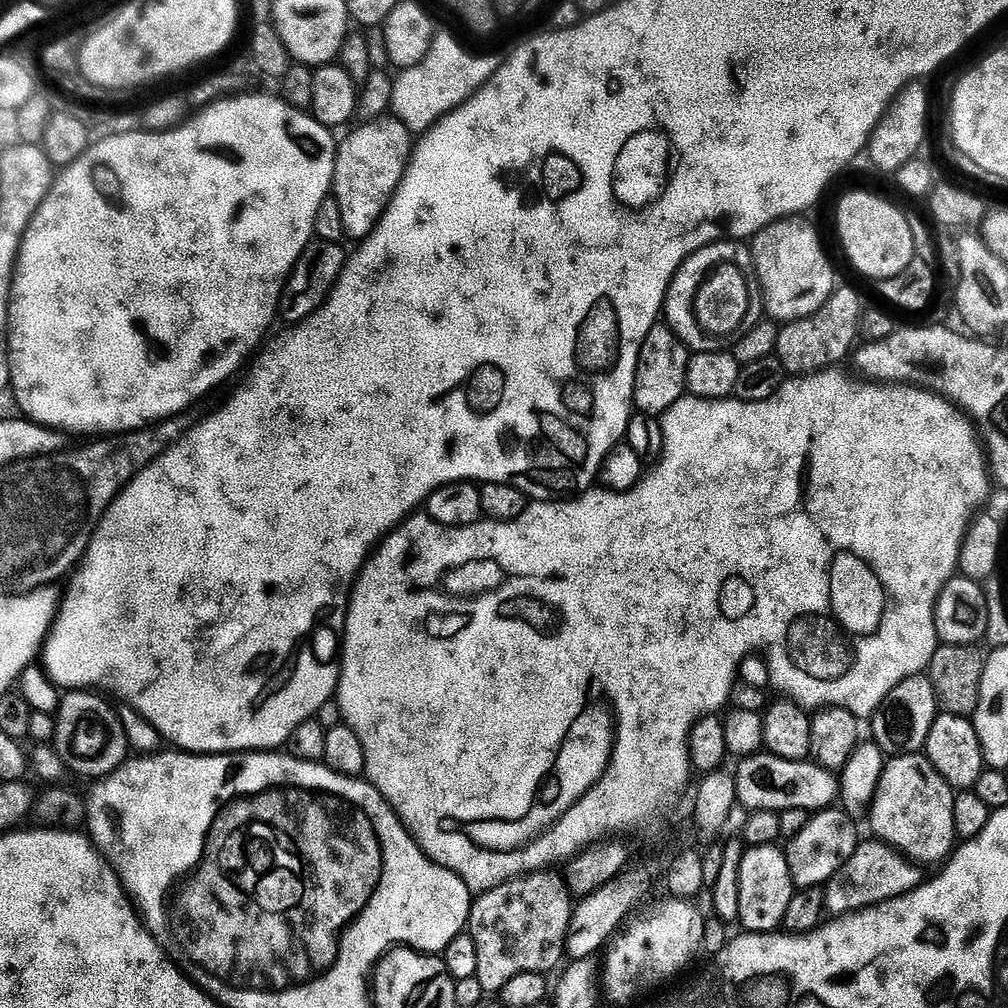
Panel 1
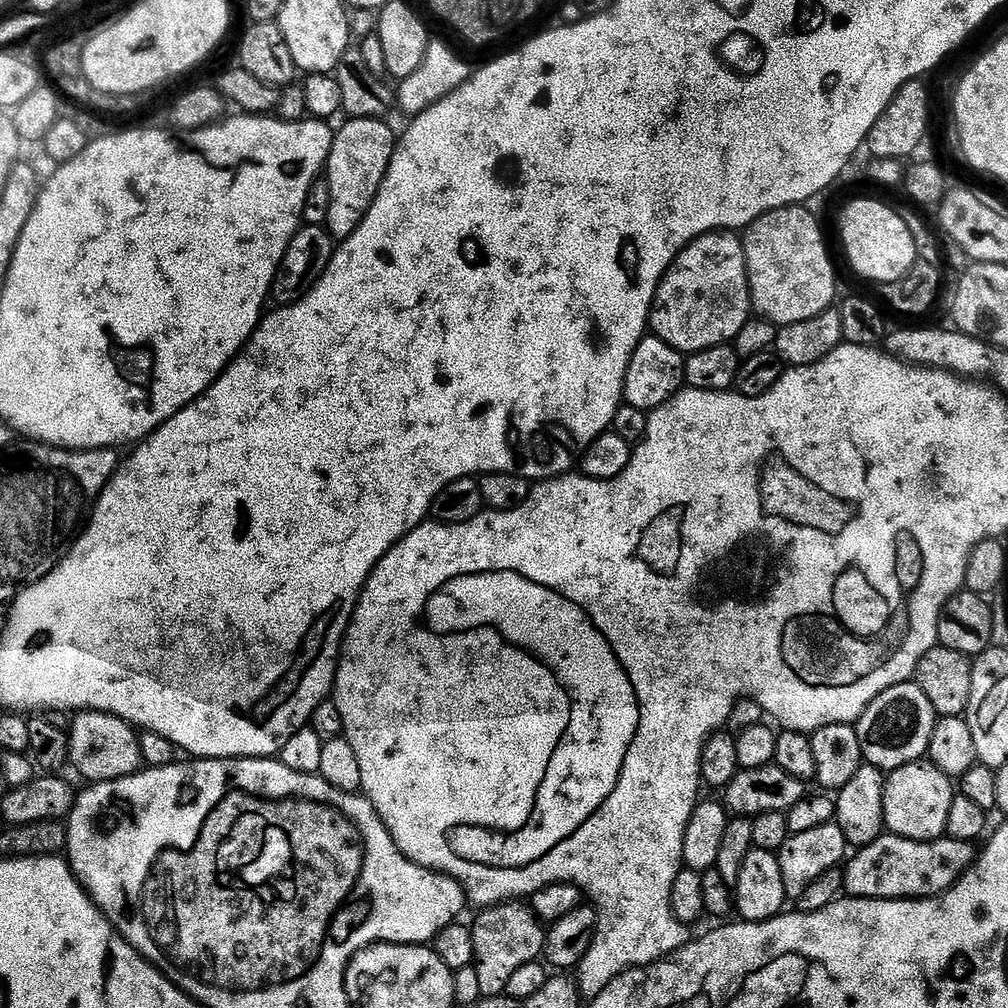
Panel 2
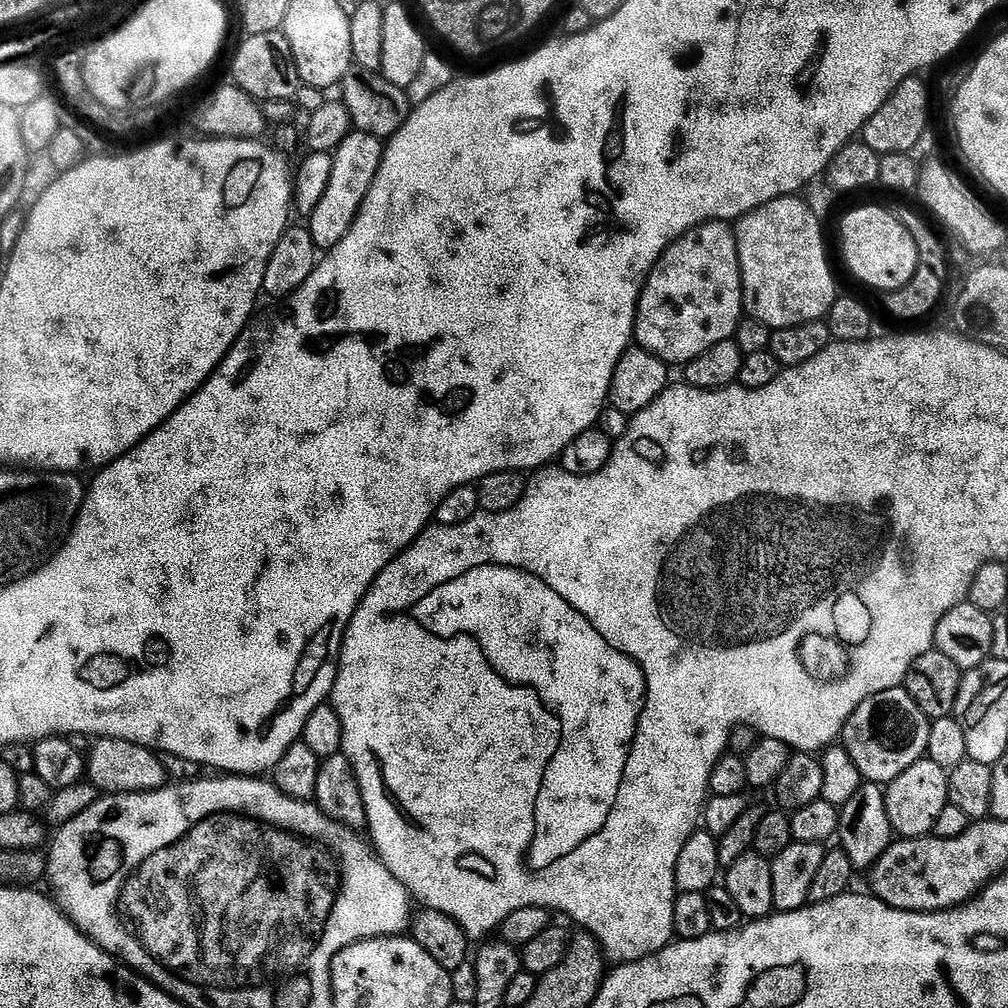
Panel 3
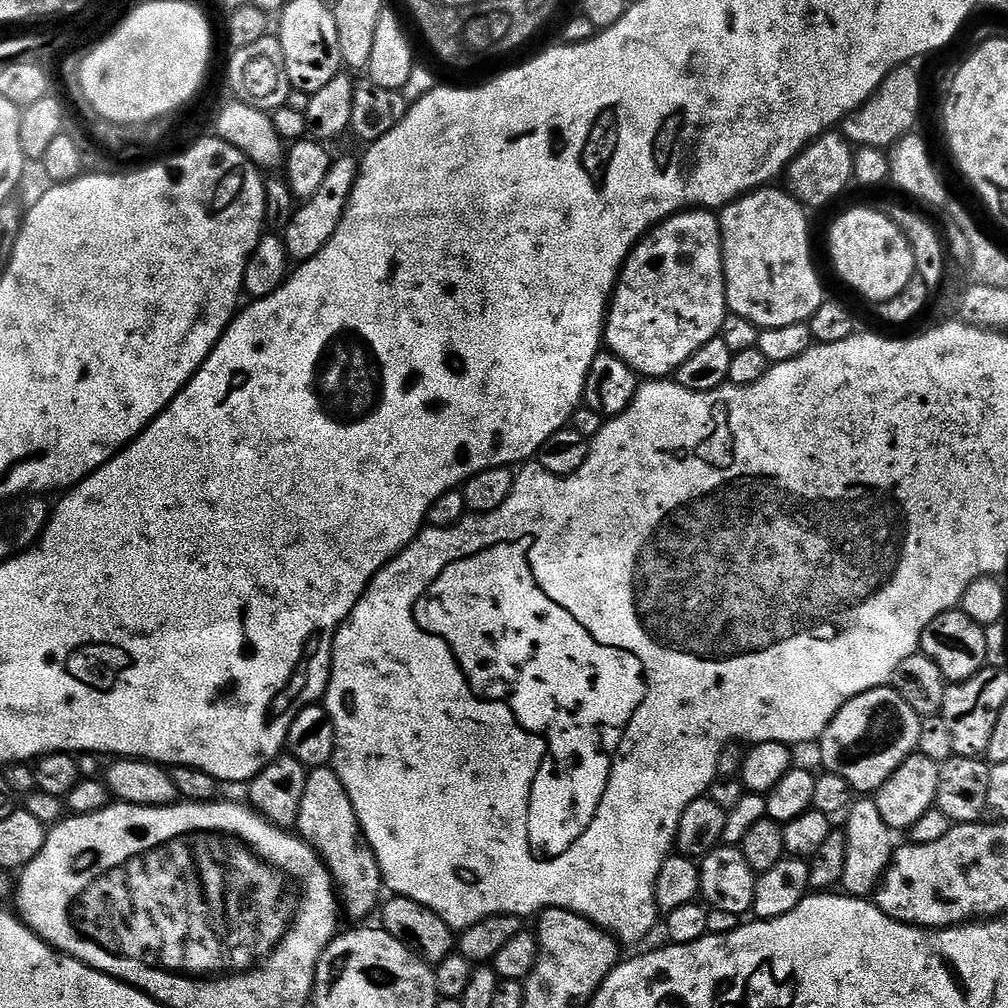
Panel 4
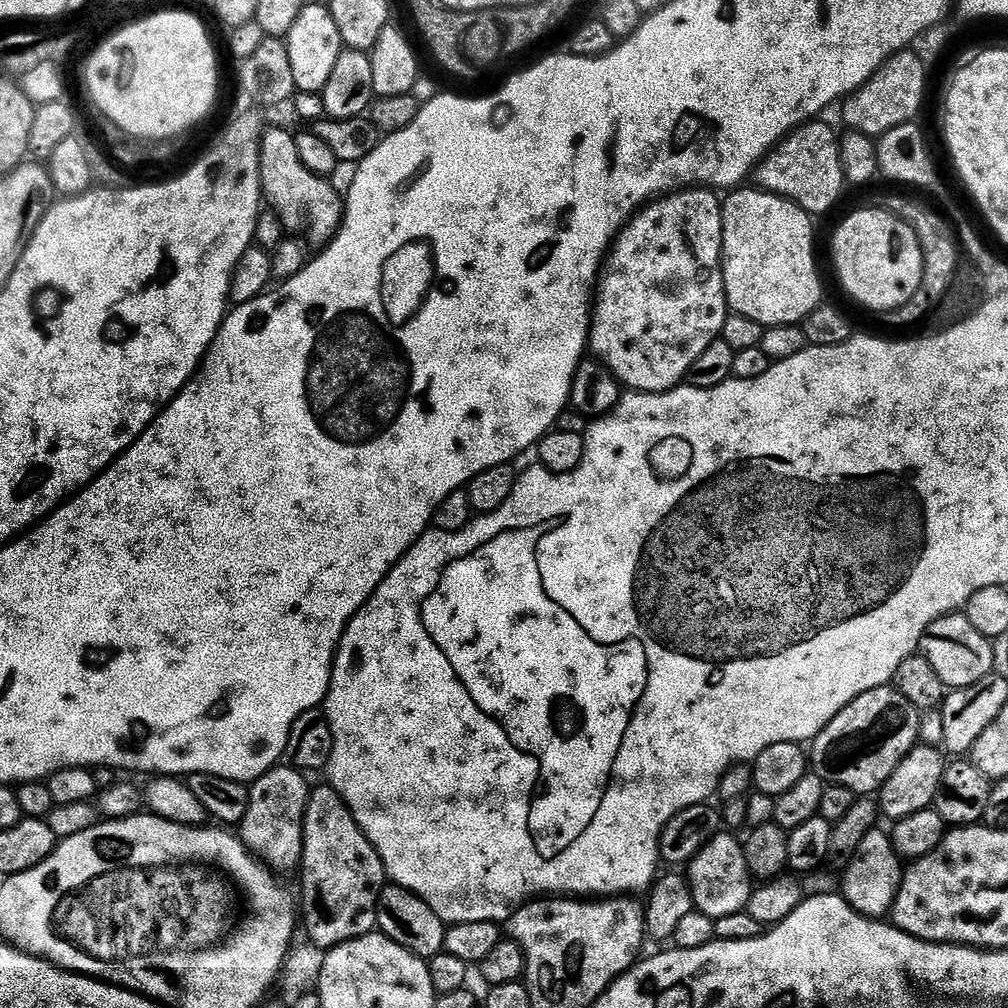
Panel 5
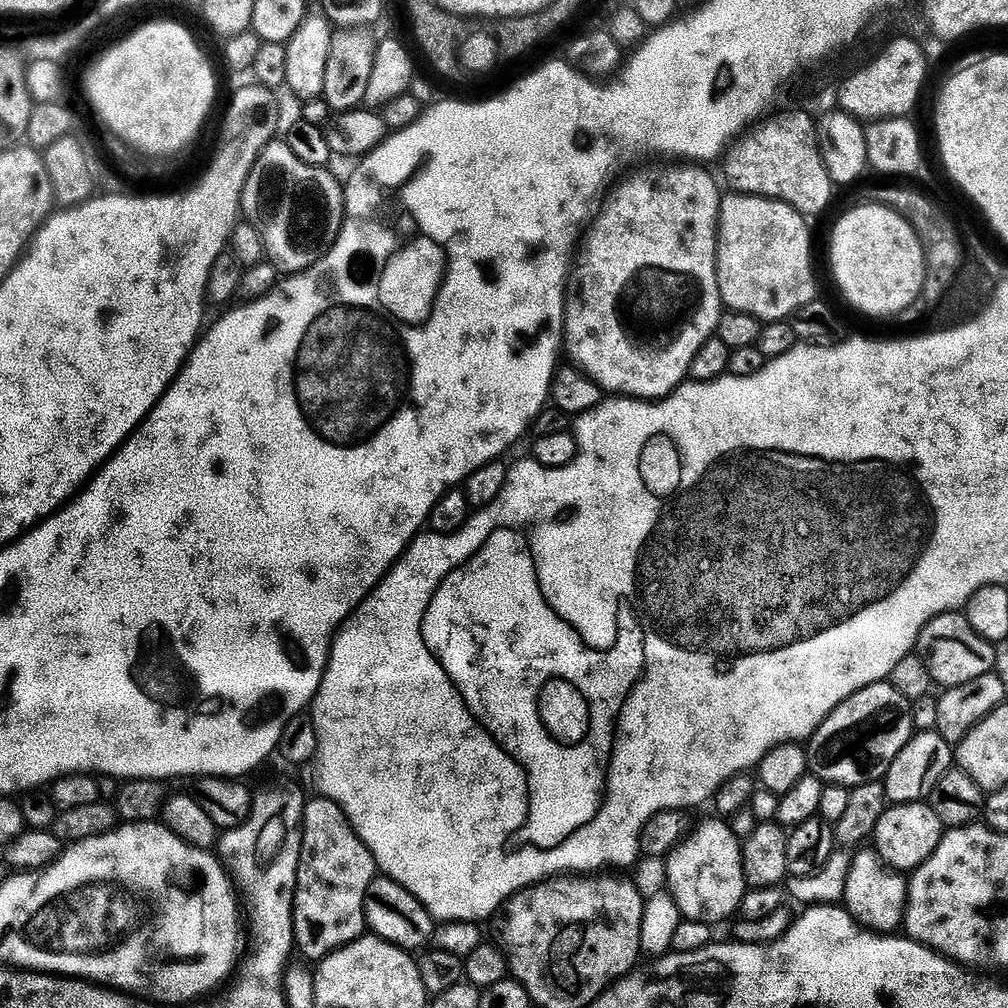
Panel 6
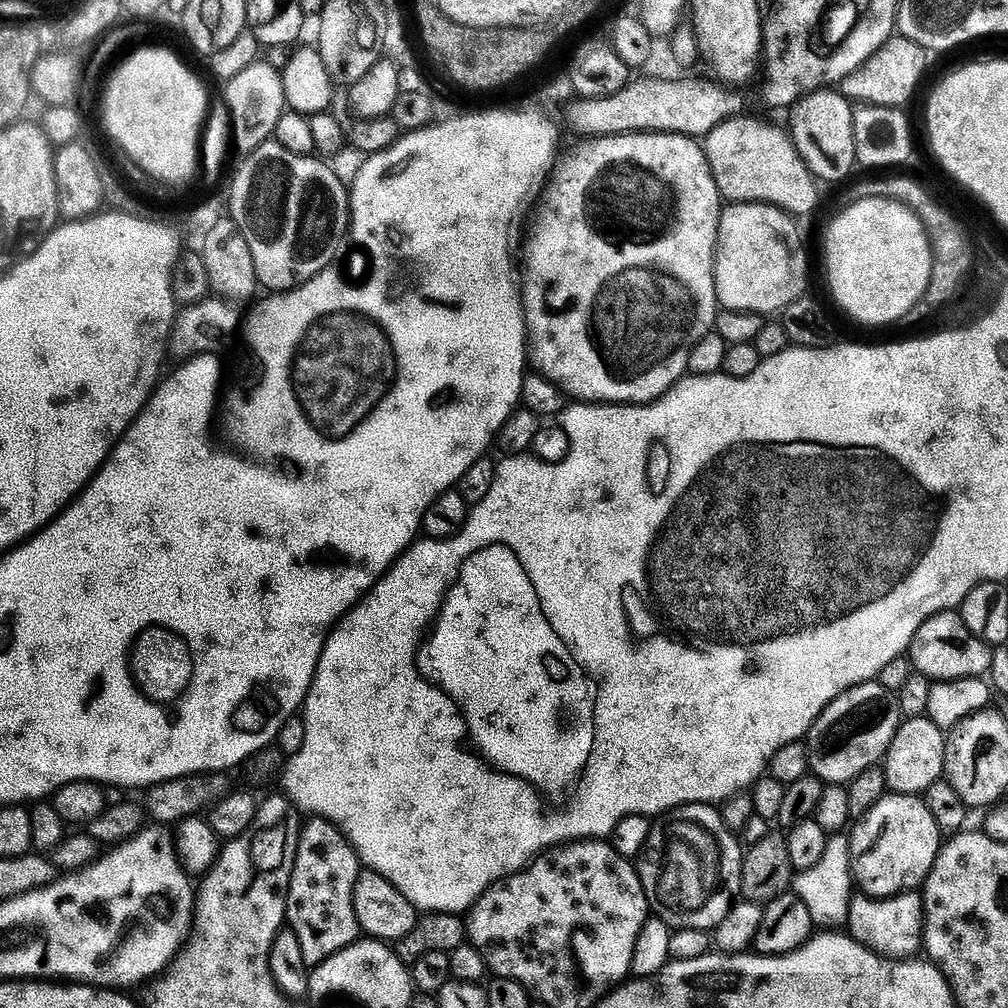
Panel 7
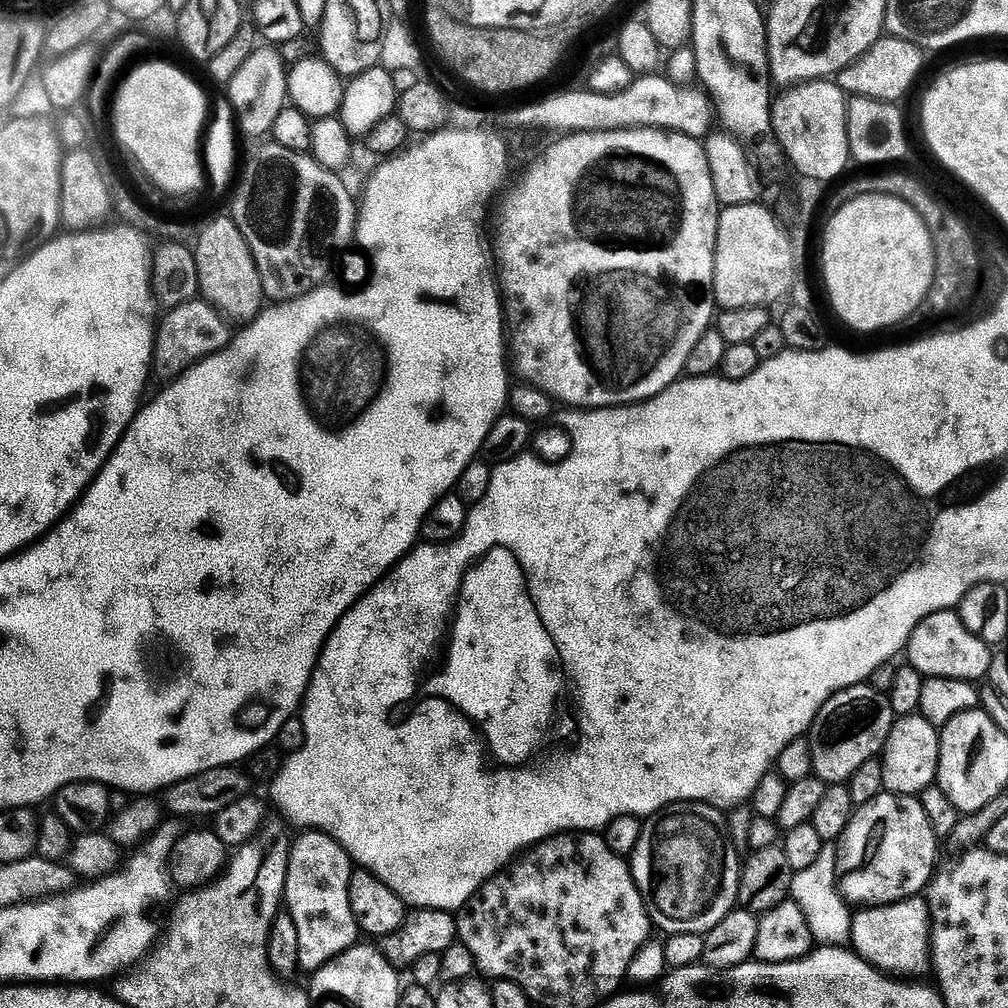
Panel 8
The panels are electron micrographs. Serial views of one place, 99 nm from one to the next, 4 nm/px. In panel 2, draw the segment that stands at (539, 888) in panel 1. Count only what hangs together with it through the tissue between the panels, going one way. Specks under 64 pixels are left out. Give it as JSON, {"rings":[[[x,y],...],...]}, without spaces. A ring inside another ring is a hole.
{"rings":[[[509,902],[475,913],[476,921],[470,924],[472,933],[471,967],[478,976],[478,990],[481,997],[500,998],[504,996],[506,982],[522,966],[537,963],[544,950],[545,927],[532,915],[531,907],[520,902]]]}

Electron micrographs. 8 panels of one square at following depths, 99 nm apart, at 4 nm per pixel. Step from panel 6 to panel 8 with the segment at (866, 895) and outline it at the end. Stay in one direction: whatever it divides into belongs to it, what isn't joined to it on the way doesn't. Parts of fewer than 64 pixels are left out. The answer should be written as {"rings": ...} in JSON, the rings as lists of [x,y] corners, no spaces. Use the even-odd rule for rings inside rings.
{"rings":[[[927,899],[900,900],[891,906],[857,911],[852,918],[850,944],[857,956],[885,974],[896,978],[920,978],[933,963],[933,931],[932,911],[928,908]]]}

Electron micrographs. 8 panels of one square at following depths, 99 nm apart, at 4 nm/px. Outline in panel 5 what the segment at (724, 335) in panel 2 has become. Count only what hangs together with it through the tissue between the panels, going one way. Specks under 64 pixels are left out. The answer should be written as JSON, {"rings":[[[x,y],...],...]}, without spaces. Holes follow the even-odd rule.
{"rings":[[[699,186],[692,190],[696,194],[692,196],[692,208],[664,208],[664,212],[656,208],[656,220],[664,220],[664,224],[680,224],[680,228],[692,224],[692,228],[704,228],[704,232],[692,232],[692,236],[664,236],[664,244],[656,244],[652,252],[644,252],[644,240],[636,240],[640,232],[632,228],[632,236],[628,236],[632,248],[620,252],[620,247],[613,243],[596,285],[594,303],[598,306],[598,314],[590,314],[588,330],[591,355],[632,392],[668,392],[677,387],[687,377],[690,362],[694,362],[710,342],[718,339],[730,315],[722,263],[722,204],[715,191]]]}

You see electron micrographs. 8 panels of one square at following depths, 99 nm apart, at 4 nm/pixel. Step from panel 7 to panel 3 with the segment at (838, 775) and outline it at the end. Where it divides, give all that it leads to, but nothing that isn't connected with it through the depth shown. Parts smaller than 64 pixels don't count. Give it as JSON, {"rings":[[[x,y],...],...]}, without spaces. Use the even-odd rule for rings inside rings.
{"rings":[[[903,686],[882,690],[866,698],[848,715],[842,747],[867,783],[887,786],[927,753],[929,723],[928,717]]]}

